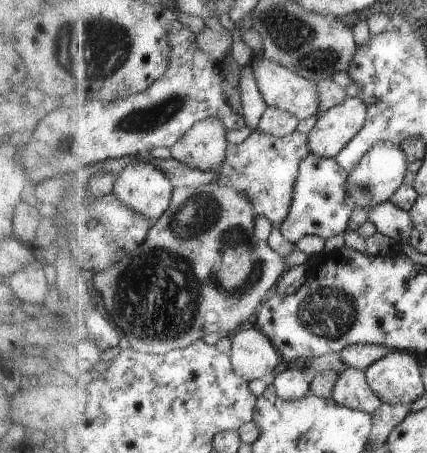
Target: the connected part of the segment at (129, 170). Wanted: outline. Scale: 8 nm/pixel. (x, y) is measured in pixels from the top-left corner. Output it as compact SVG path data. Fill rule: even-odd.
M135 159L118 175L113 194L127 207L157 221L171 207L175 190L164 171Z

